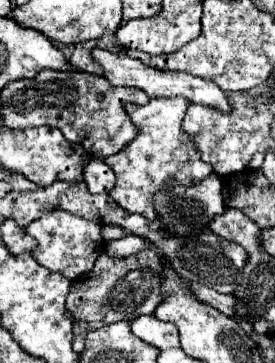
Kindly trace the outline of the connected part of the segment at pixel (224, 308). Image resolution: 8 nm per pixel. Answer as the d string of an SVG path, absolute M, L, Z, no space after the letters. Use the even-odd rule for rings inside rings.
M186 282L186 284L188 284L188 288L192 290L192 294L194 294L200 302L204 302L204 304L220 310L222 314L234 318L236 322L240 322L238 316L234 316L234 302L236 302L236 300L234 300L232 294L220 294L220 292L212 290L212 288L208 288L208 286L204 286L204 284L196 284L196 282Z

